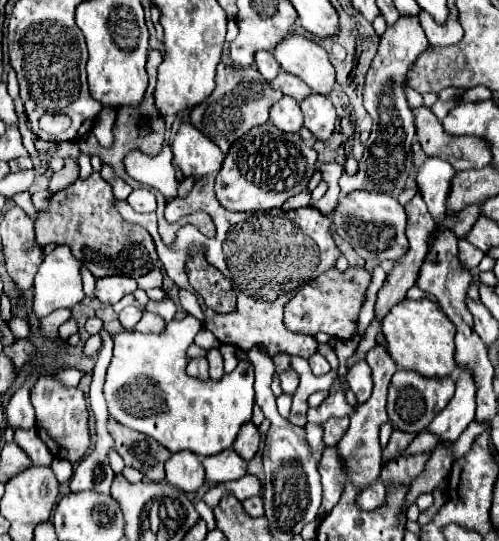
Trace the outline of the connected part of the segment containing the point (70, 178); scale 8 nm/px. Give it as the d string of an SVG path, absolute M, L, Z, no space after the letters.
M64 158L64 168L50 178L50 192L56 194L76 182L76 172L78 172L78 162L74 158Z

